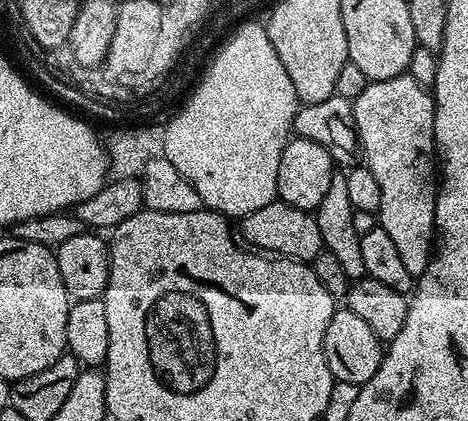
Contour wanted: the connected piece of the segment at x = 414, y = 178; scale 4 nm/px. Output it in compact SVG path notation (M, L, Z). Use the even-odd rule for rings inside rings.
M408 75L372 81L366 84L364 91L352 102L354 122L358 128L358 144L364 164L376 175L380 183L380 207L376 214L377 224L392 239L405 269L414 278L419 278L428 267L436 248L436 199L438 198L439 174L436 172L436 150L434 147L434 98L427 86L416 83Z

